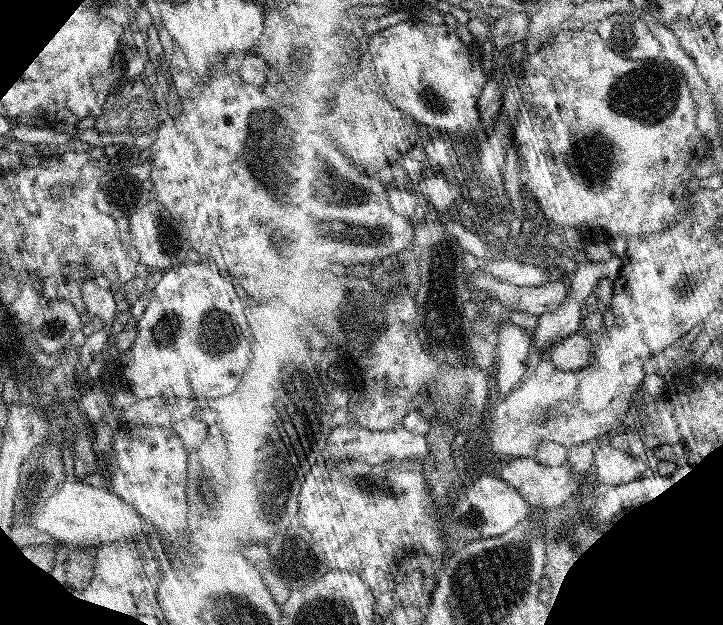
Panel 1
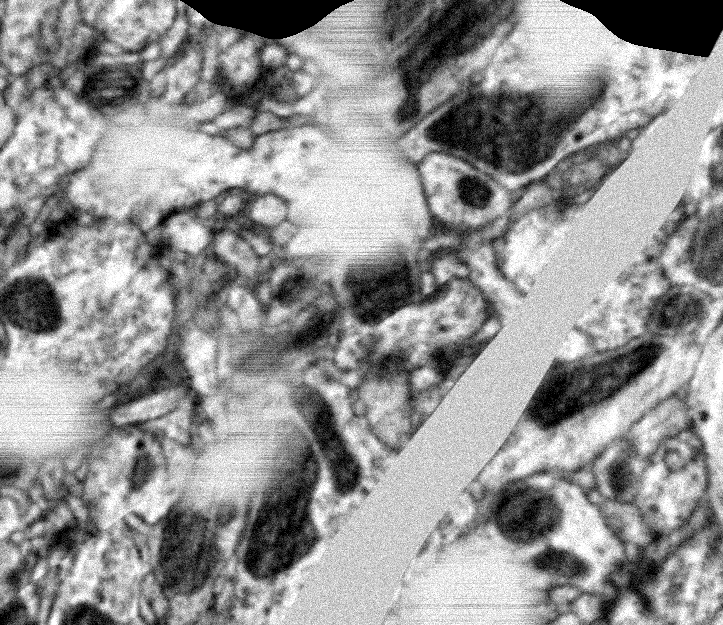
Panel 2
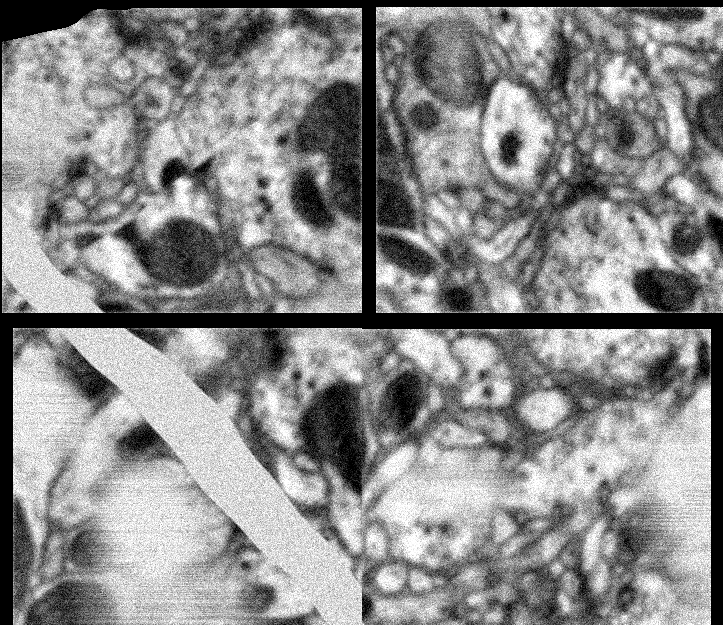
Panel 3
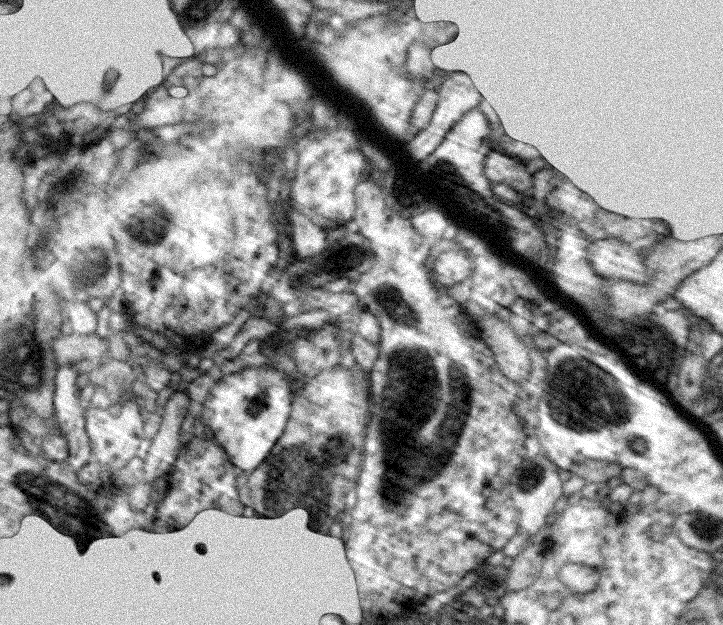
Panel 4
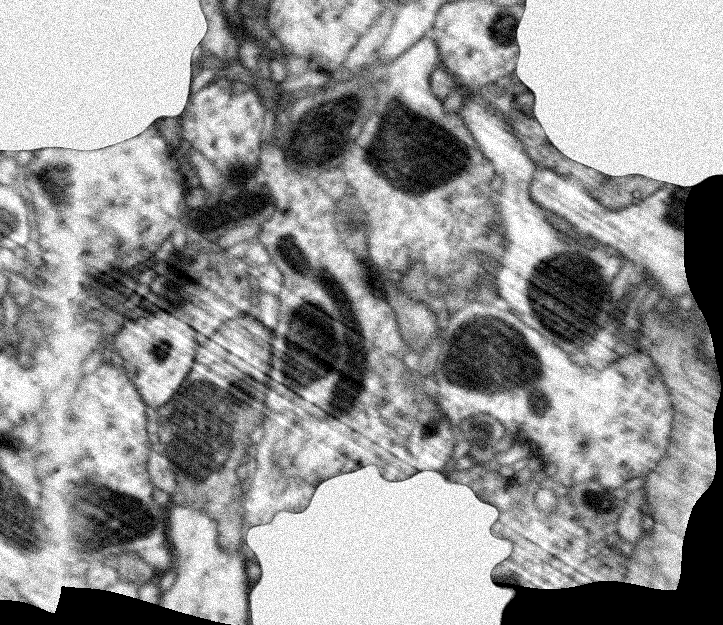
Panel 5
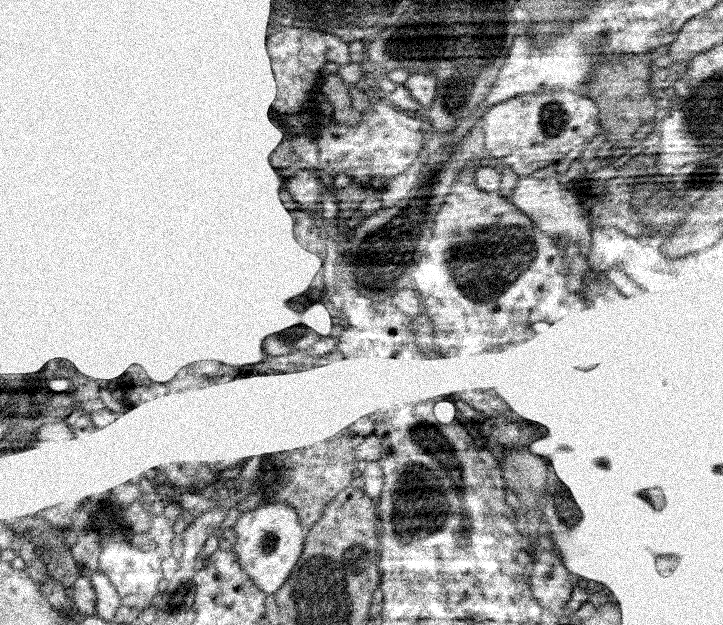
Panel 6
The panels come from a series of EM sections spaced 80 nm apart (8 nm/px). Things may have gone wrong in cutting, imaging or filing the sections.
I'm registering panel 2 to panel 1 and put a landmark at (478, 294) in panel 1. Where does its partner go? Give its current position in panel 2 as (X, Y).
(272, 310)

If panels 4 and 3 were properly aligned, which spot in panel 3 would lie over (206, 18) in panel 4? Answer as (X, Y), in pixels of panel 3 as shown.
(633, 509)

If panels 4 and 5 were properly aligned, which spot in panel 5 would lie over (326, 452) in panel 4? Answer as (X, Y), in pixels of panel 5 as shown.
(229, 392)

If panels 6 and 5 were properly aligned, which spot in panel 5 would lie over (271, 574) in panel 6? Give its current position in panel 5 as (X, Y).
(159, 391)

